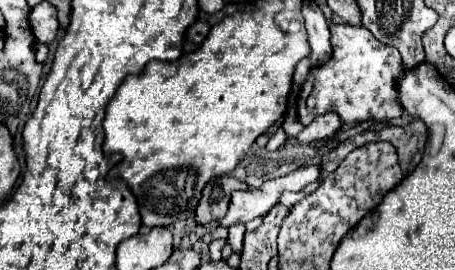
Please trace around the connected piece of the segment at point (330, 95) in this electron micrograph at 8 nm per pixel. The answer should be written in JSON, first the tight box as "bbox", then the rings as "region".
{"bbox":[298,24,402,124],"region":[[[330,24],[332,32],[332,58],[326,64],[314,66],[298,96],[298,120],[310,124],[316,116],[334,110],[340,114],[342,124],[356,120],[392,120],[402,116],[398,102],[398,76],[402,74],[402,60],[398,48],[380,44],[364,26]]]}

